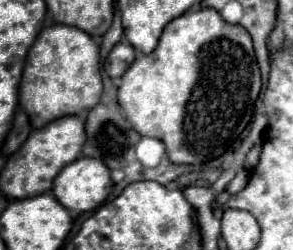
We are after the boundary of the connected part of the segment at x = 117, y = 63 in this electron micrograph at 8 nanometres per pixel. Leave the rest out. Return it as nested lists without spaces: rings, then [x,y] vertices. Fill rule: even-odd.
[[[117,43],[113,49],[111,49],[111,53],[109,53],[109,57],[107,57],[107,61],[105,61],[105,73],[111,77],[111,79],[117,79],[117,77],[121,77],[127,69],[129,69],[129,65],[133,63],[133,59],[137,57],[137,53],[133,51],[133,47],[129,47],[127,43]]]

